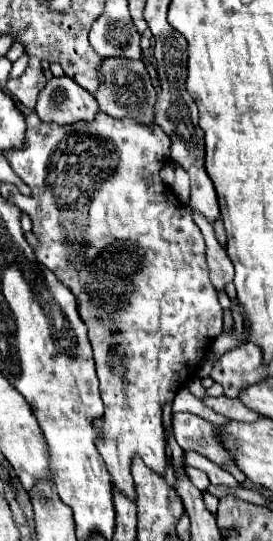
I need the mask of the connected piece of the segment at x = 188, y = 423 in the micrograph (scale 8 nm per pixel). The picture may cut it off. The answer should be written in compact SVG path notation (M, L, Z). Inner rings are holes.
M173 413L175 439L183 451L197 451L229 471L237 481L245 481L245 475L235 467L233 457L215 437L215 427L199 415L193 413Z

